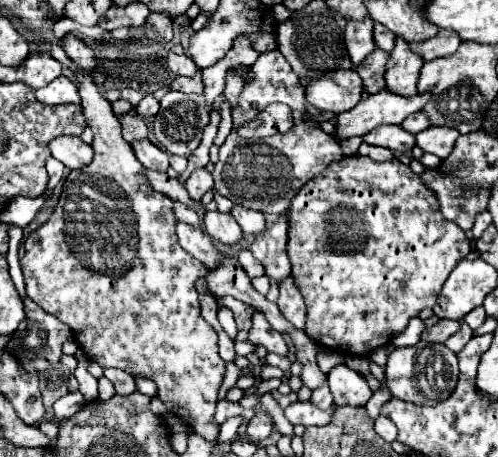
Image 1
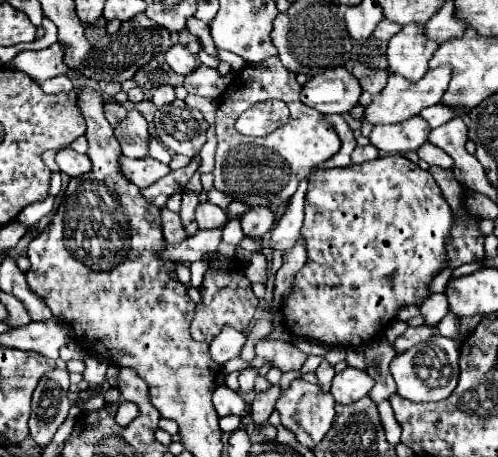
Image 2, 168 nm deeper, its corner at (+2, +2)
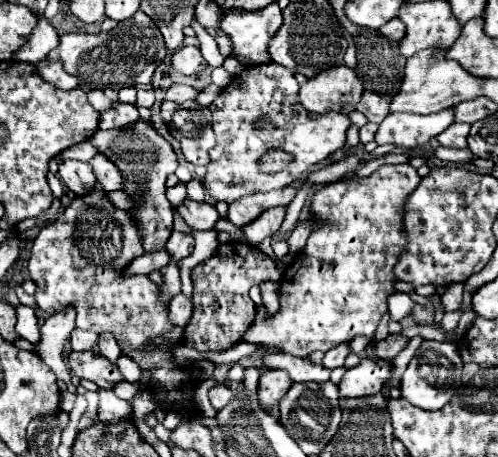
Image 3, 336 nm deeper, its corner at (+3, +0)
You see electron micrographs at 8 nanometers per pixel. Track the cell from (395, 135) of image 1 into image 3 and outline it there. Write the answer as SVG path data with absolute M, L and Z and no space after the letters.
M437 111L435 115L413 115L413 113L391 113L387 115L377 133L377 145L397 145L401 149L417 149L429 143L453 123L453 111Z

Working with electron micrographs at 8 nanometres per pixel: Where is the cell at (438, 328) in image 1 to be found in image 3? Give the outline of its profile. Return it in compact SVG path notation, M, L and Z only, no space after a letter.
M389 335L387 339L383 339L383 341L377 343L377 355L379 355L381 359L391 361L391 359L395 359L407 345L409 345L409 339L407 339L407 337L403 337L403 335Z

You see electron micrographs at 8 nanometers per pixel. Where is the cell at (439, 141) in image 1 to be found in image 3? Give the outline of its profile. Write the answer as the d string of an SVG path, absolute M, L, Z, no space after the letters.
M453 123L449 125L441 135L437 135L437 141L443 147L467 147L467 135L469 135L469 123Z

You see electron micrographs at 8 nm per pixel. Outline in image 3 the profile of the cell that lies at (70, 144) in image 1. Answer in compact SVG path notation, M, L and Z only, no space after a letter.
M65 159L59 163L59 179L75 193L75 195L85 195L93 189L93 185L97 183L89 163L83 161L73 161L73 159Z

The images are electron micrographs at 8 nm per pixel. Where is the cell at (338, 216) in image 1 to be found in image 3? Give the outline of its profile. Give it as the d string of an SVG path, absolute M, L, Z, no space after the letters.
M381 165L369 177L351 175L329 183L313 193L311 199L311 221L313 231L301 251L301 255L285 269L281 281L281 309L277 315L263 323L253 323L243 335L243 341L257 345L275 345L289 355L309 357L313 351L329 351L331 347L351 341L357 335L373 337L381 317L387 313L387 297L393 295L397 277L393 267L405 253L405 231L403 213L405 197L409 197L421 177L415 167L405 165Z

